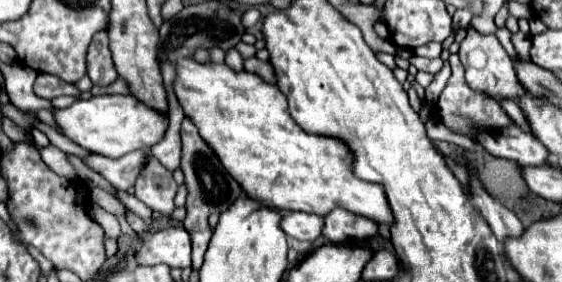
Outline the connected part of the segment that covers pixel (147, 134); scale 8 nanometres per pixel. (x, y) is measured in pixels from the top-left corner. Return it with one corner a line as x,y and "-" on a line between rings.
97,95
89,99
79,99
65,109
53,111
55,123
61,129
61,135
87,149
89,153
105,155
117,159
129,151
151,149
165,137
169,119
157,115
151,107
145,107
139,99
131,95

